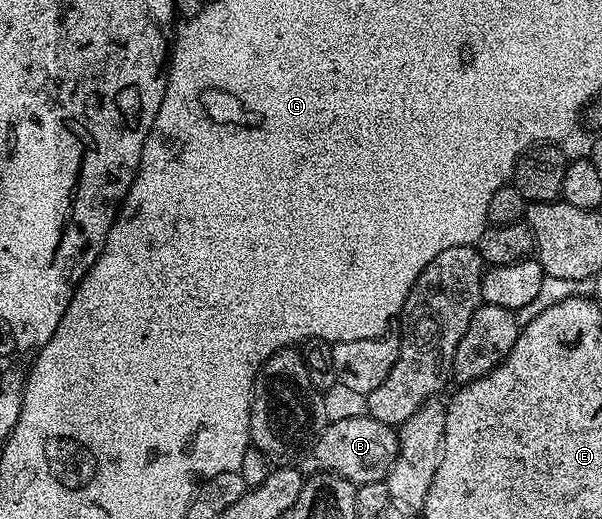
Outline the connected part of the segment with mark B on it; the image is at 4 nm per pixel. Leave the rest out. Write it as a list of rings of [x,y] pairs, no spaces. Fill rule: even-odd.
[[[370,417],[329,421],[322,433],[316,437],[314,445],[309,446],[303,455],[303,469],[308,472],[335,472],[346,480],[356,483],[357,486],[371,482],[383,482],[388,477],[390,468],[400,451],[400,440],[397,431],[391,426],[382,424]]]

